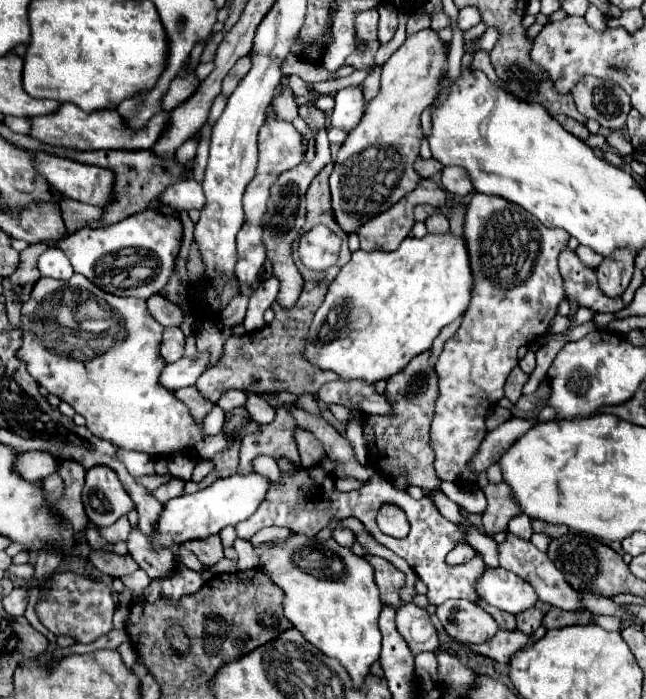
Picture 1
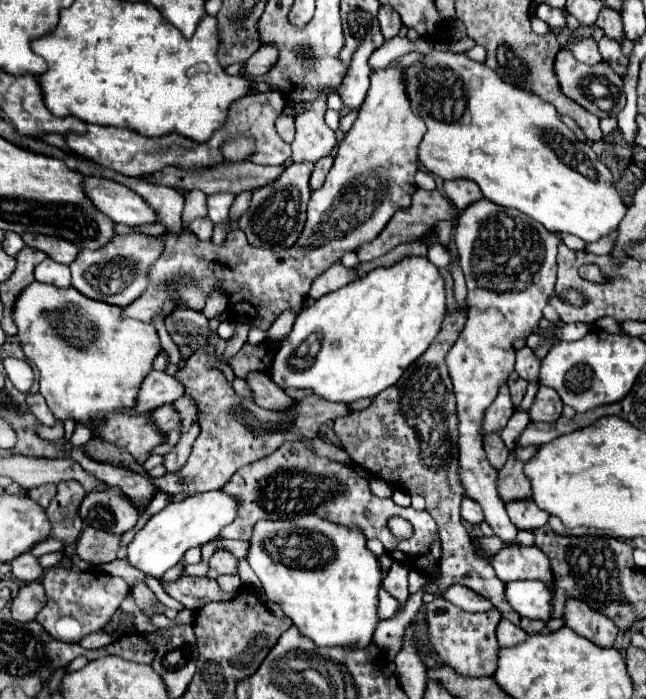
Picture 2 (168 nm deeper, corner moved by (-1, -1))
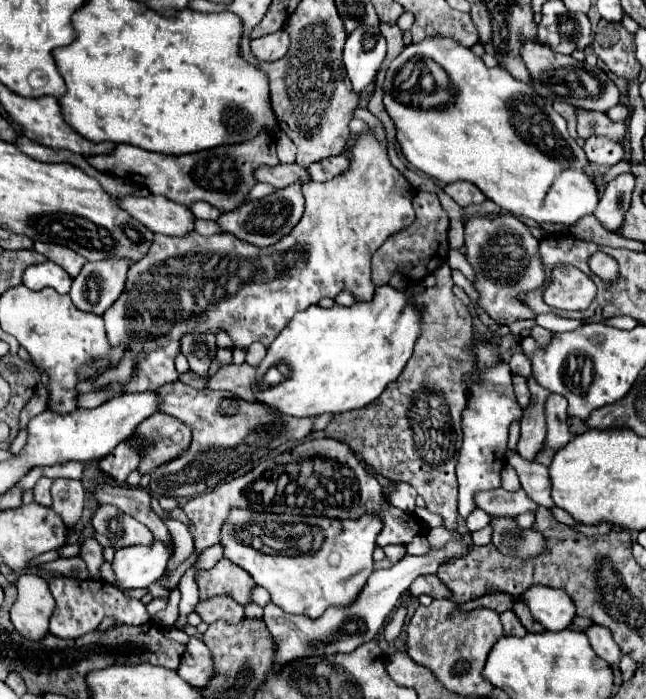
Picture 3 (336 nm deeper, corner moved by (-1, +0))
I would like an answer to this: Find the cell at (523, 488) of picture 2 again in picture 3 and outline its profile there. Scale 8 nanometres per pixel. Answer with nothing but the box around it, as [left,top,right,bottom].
[517,378,549,460]

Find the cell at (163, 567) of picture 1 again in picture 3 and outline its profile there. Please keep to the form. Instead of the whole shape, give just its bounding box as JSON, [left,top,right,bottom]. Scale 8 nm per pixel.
[195,596,243,624]

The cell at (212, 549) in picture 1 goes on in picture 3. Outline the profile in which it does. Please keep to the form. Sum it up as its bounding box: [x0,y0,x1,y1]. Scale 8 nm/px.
[197,560,255,604]

